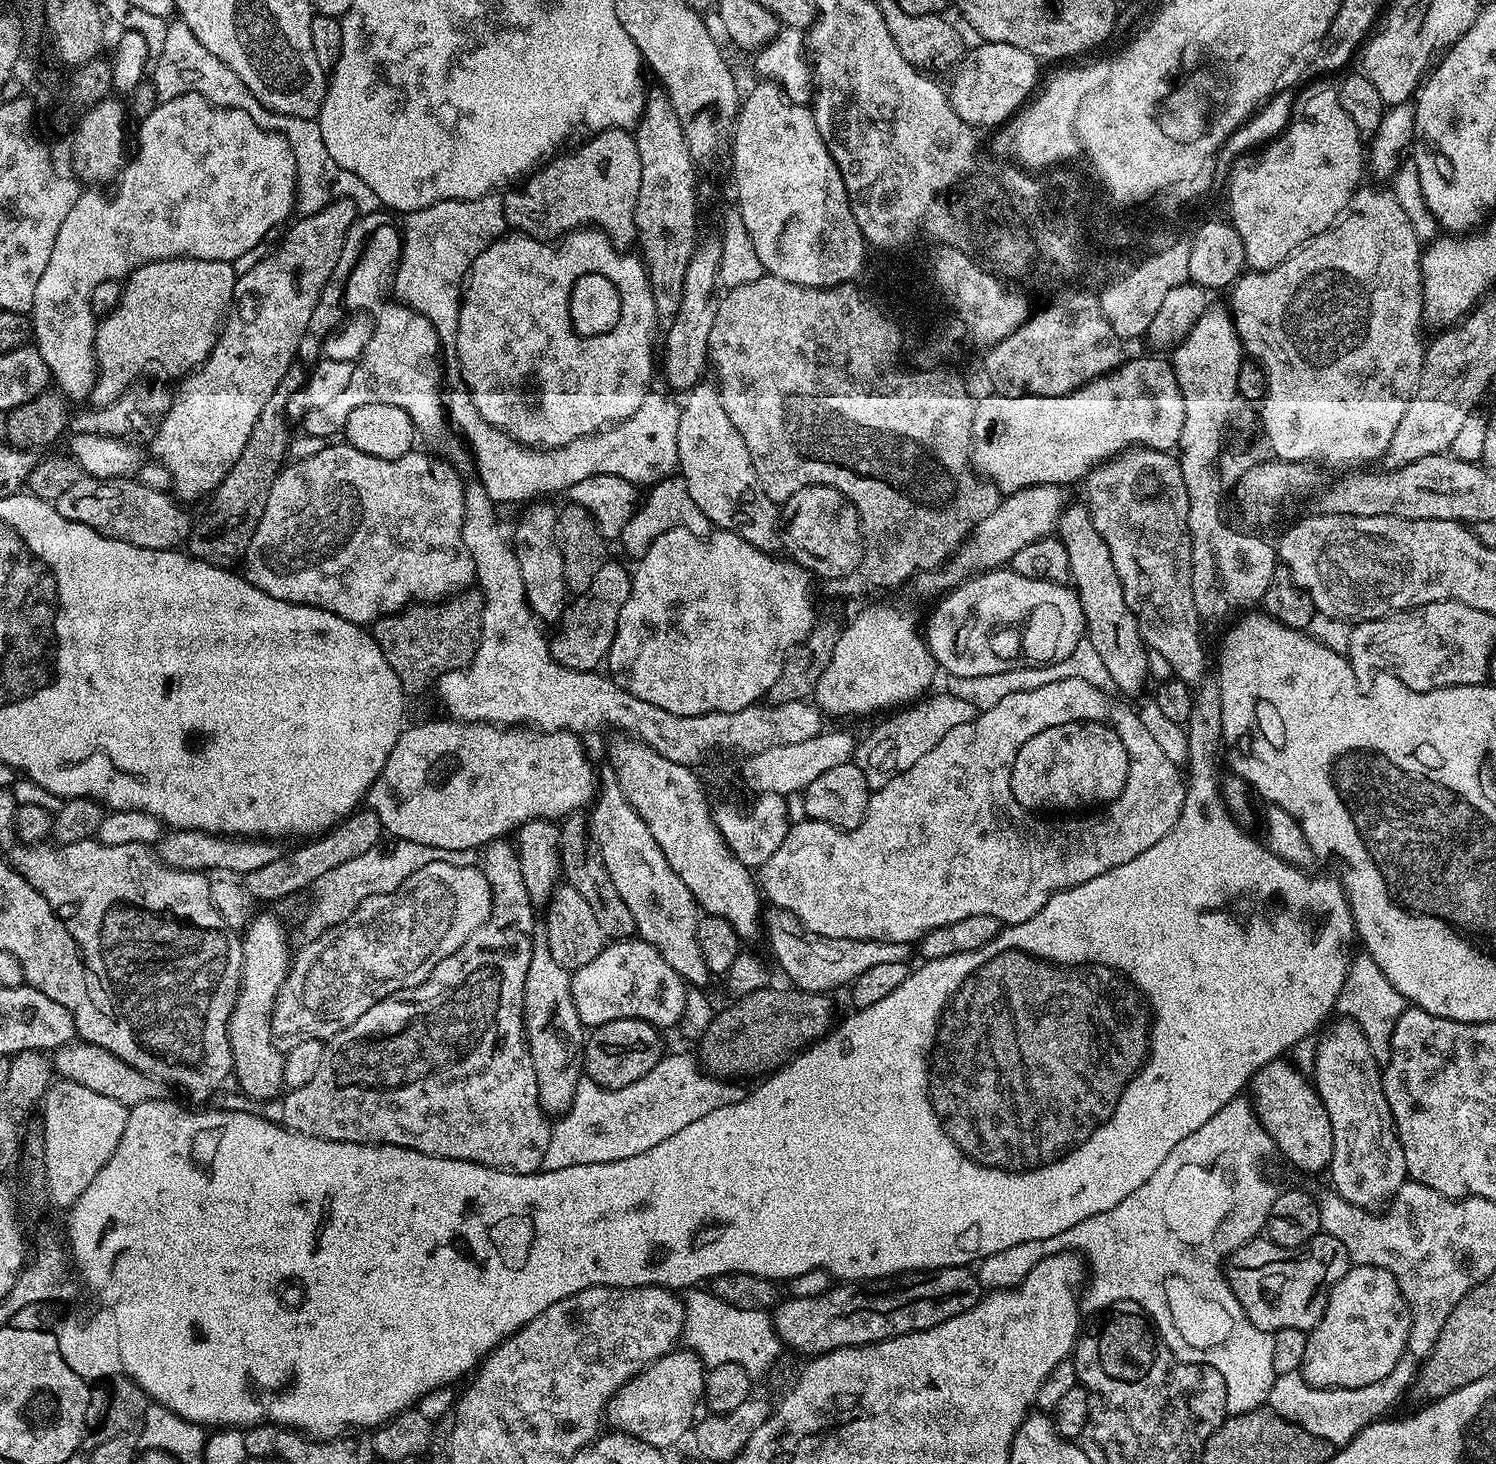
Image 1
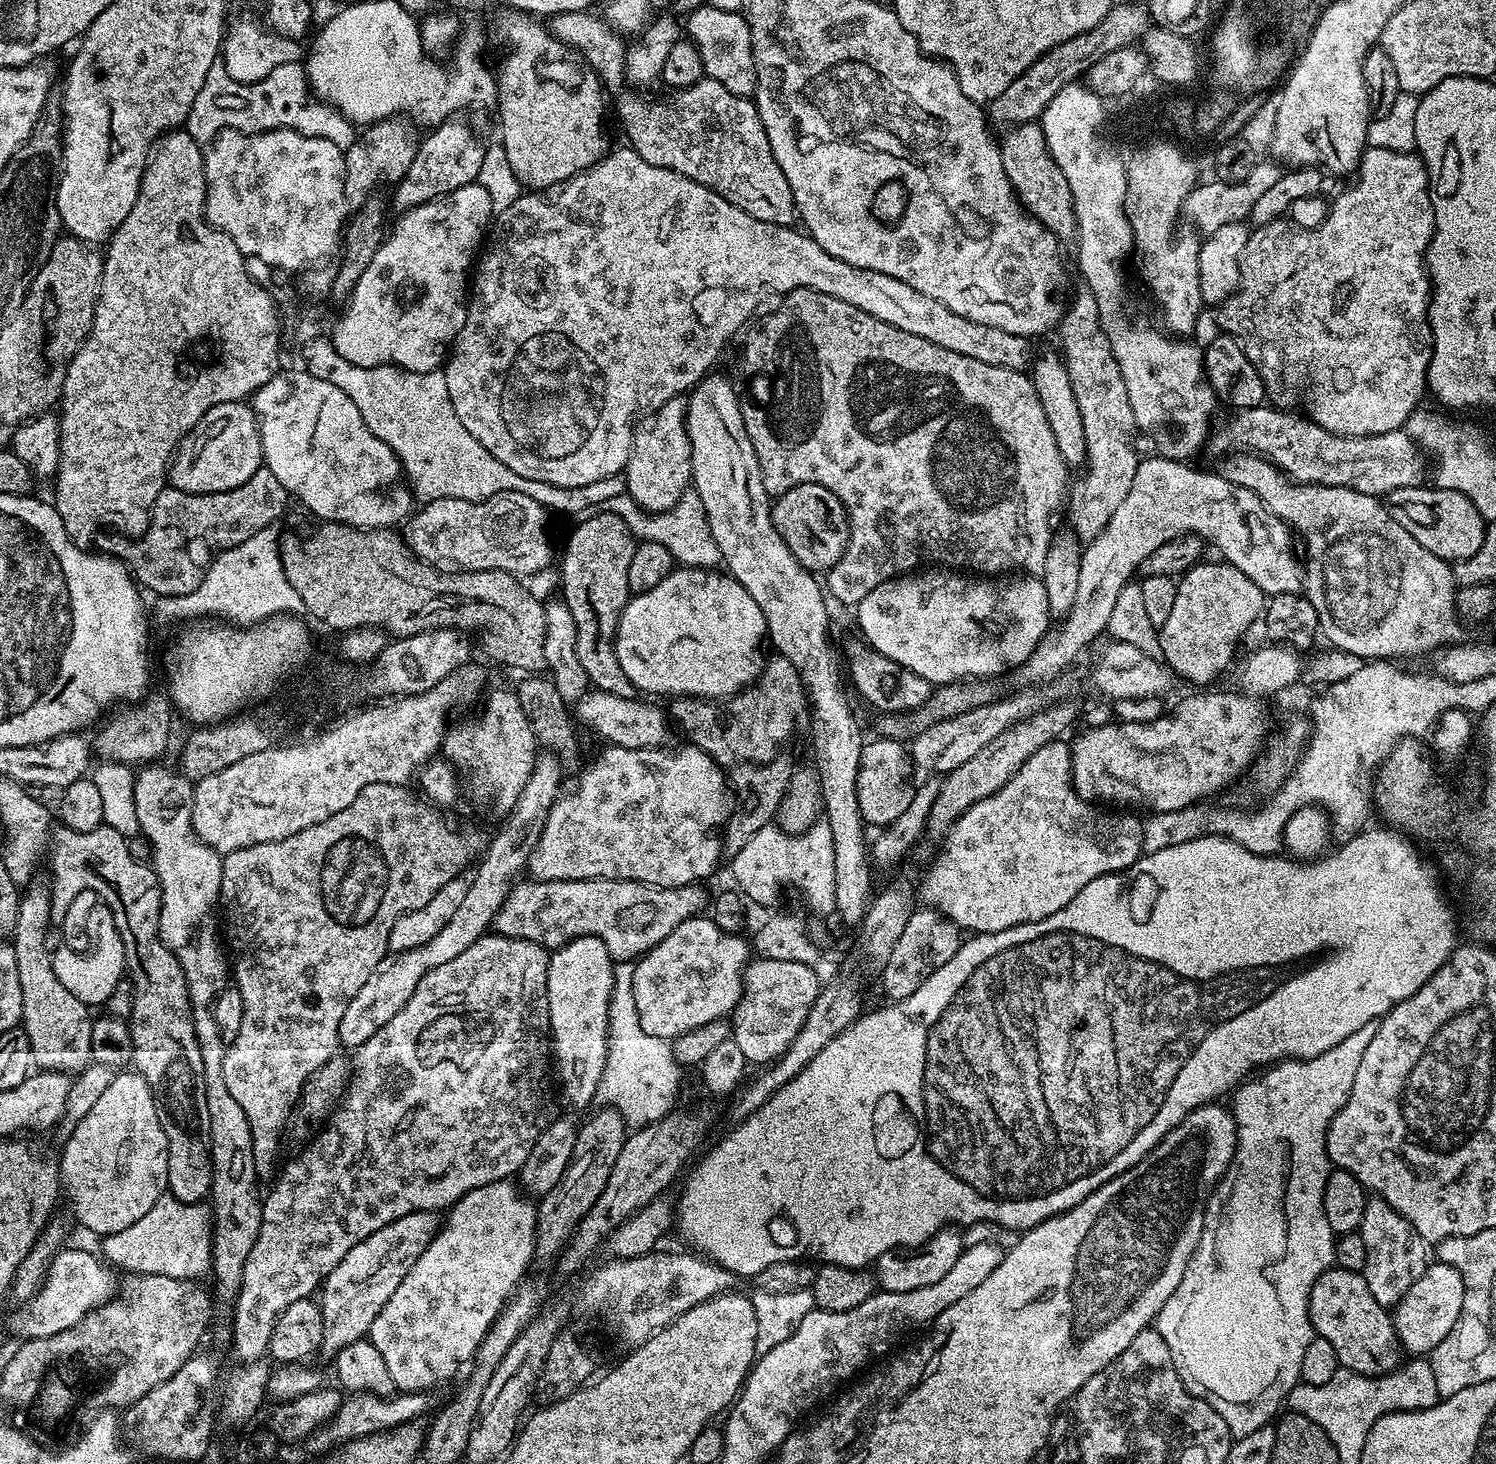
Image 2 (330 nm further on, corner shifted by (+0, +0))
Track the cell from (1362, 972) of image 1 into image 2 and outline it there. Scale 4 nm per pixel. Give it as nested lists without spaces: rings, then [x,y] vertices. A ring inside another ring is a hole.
[[[1370,1023],[1362,1026],[1362,1030],[1350,1034],[1346,1042],[1338,1042],[1338,1046],[1326,1050],[1326,1054],[1318,1054],[1309,1060],[1291,1058],[1281,1060],[1260,1074],[1265,1074],[1265,1076],[1257,1075],[1241,1083],[1231,1097],[1233,1100],[1232,1104],[1230,1103],[1230,1111],[1232,1117],[1236,1119],[1236,1153],[1232,1155],[1228,1171],[1224,1173],[1214,1191],[1209,1195],[1204,1210],[1204,1229],[1198,1238],[1198,1246],[1182,1274],[1182,1282],[1178,1282],[1178,1290],[1174,1290],[1170,1298],[1166,1298],[1166,1306],[1162,1306],[1162,1310],[1156,1316],[1154,1327],[1162,1334],[1162,1338],[1166,1338],[1166,1346],[1170,1346],[1174,1366],[1186,1390],[1190,1390],[1190,1394],[1214,1406],[1214,1410],[1218,1410],[1218,1414],[1226,1418],[1226,1426],[1230,1426],[1233,1437],[1245,1436],[1258,1430],[1264,1424],[1272,1424],[1274,1417],[1287,1401],[1290,1390],[1301,1383],[1302,1357],[1306,1355],[1306,1346],[1310,1346],[1314,1335],[1312,1323],[1308,1317],[1310,1290],[1316,1279],[1336,1264],[1336,1236],[1330,1222],[1326,1222],[1326,1210],[1322,1210],[1322,1194],[1326,1190],[1326,1178],[1330,1171],[1328,1128],[1335,1119],[1336,1112],[1342,1110],[1342,1106],[1348,1101],[1348,1095],[1354,1086],[1354,1076],[1358,1074],[1358,1062],[1362,1062],[1362,1054],[1366,1054],[1366,1046],[1370,1046],[1375,1033],[1376,1024]]]

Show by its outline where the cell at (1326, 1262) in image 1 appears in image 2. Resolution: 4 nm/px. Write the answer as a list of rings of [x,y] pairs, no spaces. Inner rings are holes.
[[[1333,1266],[1323,1272],[1310,1290],[1308,1317],[1312,1323],[1313,1333],[1326,1338],[1326,1342],[1334,1346],[1341,1369],[1360,1372],[1363,1376],[1384,1376],[1387,1372],[1394,1371],[1401,1363],[1402,1352],[1398,1347],[1396,1327],[1392,1324],[1389,1309],[1382,1307],[1378,1298],[1370,1294],[1370,1286],[1366,1286],[1363,1272],[1346,1270],[1339,1266]]]

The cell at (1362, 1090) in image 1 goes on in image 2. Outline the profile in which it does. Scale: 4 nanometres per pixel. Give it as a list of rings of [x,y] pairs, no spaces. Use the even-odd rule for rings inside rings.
[[[1373,1195],[1366,1202],[1362,1222],[1358,1229],[1362,1242],[1366,1242],[1366,1262],[1364,1277],[1370,1294],[1378,1298],[1382,1307],[1391,1309],[1422,1278],[1430,1263],[1430,1248],[1414,1230],[1414,1226],[1401,1212],[1394,1210],[1383,1196]]]

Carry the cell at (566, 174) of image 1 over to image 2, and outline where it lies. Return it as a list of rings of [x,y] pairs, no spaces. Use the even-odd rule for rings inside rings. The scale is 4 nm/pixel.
[[[515,10],[508,12],[509,16],[504,16],[500,20],[500,48],[504,51],[504,57],[500,60],[500,72],[495,73],[496,86],[498,89],[498,109],[500,108],[500,128],[504,131],[502,143],[506,150],[507,161],[510,162],[511,169],[517,176],[517,180],[528,190],[552,190],[569,180],[571,176],[577,176],[579,172],[594,167],[598,161],[609,151],[608,136],[604,133],[604,94],[602,81],[591,68],[588,67],[583,56],[579,52],[571,49],[562,43],[557,36],[552,35],[547,27],[538,24],[539,21],[529,18]]]

